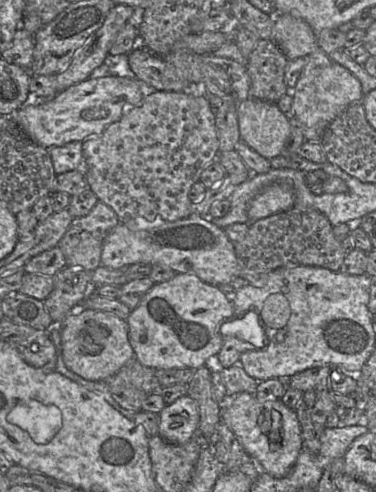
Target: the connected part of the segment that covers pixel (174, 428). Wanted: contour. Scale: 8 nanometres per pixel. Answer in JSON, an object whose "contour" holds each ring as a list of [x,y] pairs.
{"contour":[[[181,396],[159,413],[159,436],[165,441],[184,445],[199,425],[199,409],[193,398]]]}

